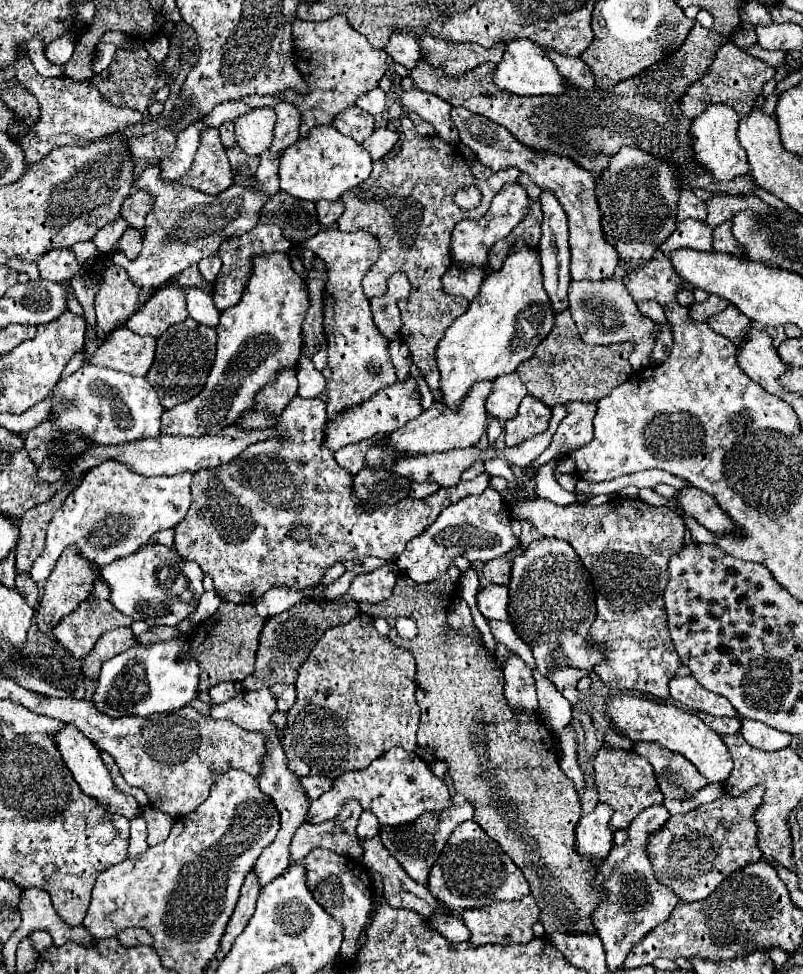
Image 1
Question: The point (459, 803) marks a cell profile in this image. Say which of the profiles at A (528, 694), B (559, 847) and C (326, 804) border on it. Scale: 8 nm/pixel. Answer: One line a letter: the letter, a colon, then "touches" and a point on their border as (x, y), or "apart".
A: apart
B: touches (468, 801)
C: touches (420, 817)

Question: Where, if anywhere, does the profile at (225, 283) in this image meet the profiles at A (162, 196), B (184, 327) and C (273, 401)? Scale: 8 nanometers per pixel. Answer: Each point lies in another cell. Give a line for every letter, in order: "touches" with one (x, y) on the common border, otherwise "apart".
A: touches (232, 237)
B: apart
C: apart

